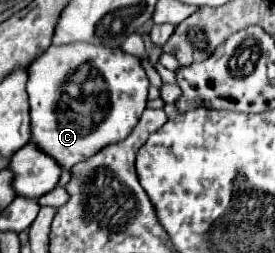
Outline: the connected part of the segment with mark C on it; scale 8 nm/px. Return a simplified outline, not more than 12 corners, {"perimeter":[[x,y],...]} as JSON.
{"perimeter":[[123,49],[29,65],[33,141],[65,169],[123,141],[149,79]]}

